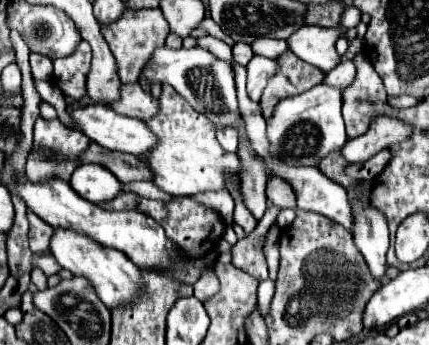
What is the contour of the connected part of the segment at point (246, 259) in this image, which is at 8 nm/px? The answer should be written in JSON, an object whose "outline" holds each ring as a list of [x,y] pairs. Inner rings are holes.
{"outline":[[[273,206],[271,210],[265,212],[265,216],[259,220],[257,228],[245,236],[243,240],[239,240],[235,246],[233,246],[233,266],[237,266],[239,270],[255,276],[257,280],[265,280],[267,278],[267,262],[265,262],[265,256],[263,256],[263,250],[257,246],[259,240],[265,238],[269,226],[275,222],[279,214],[279,208]]]}

